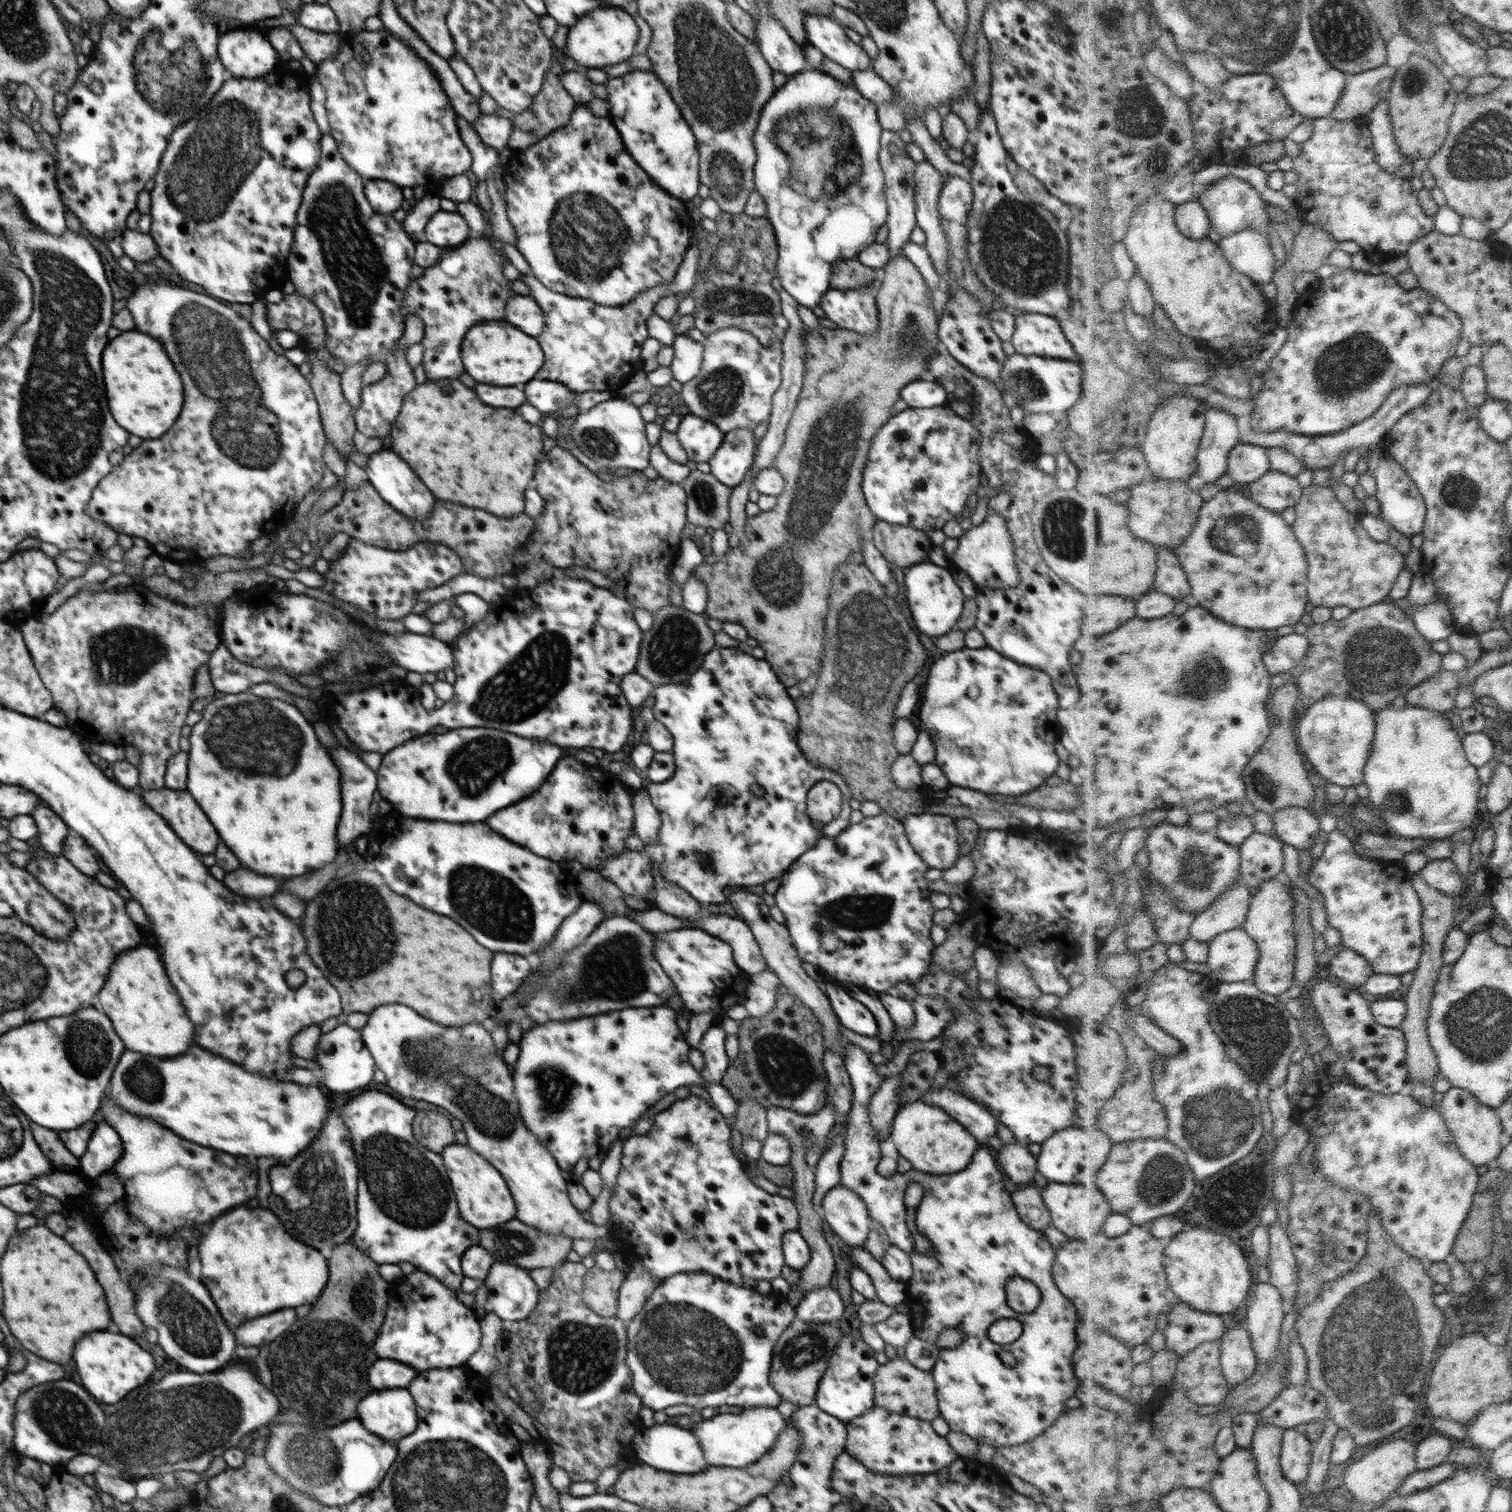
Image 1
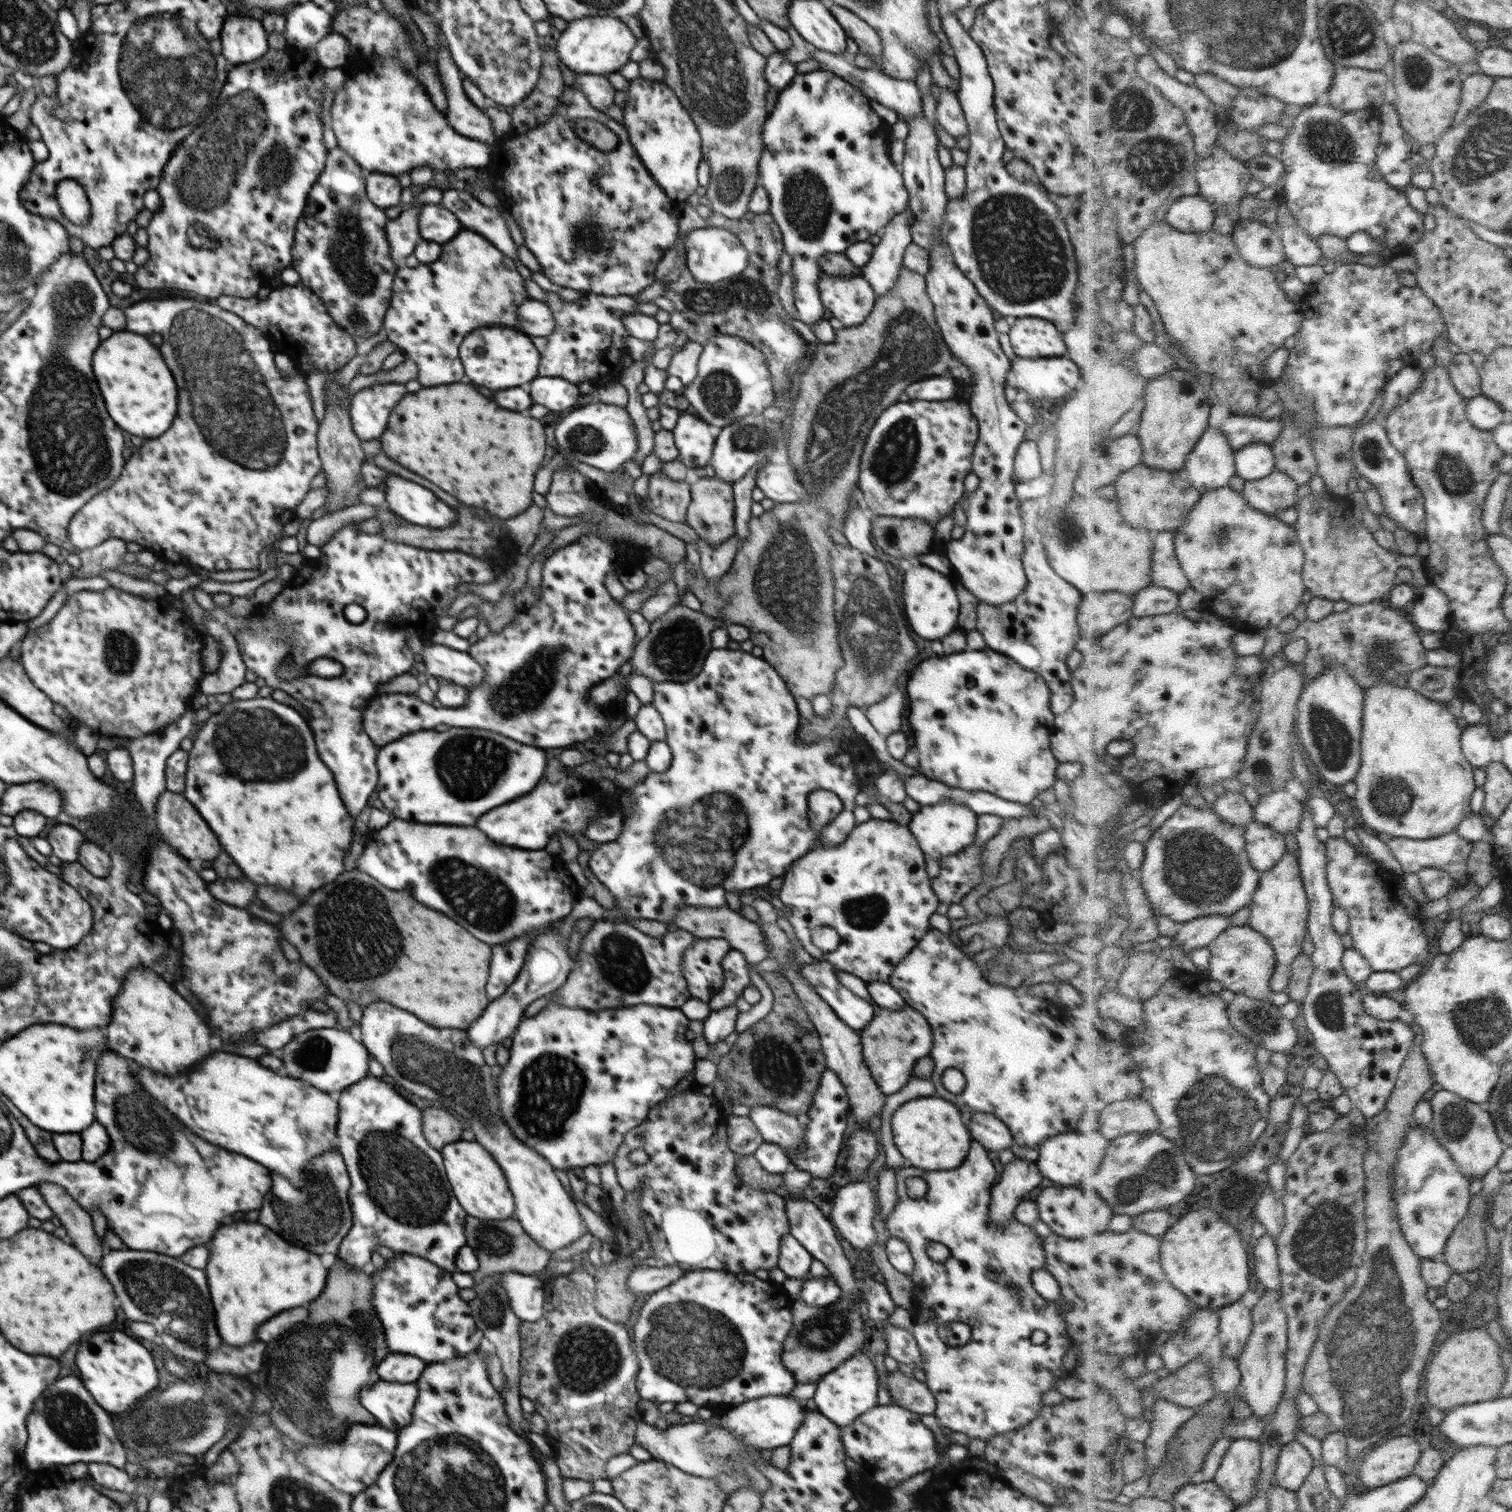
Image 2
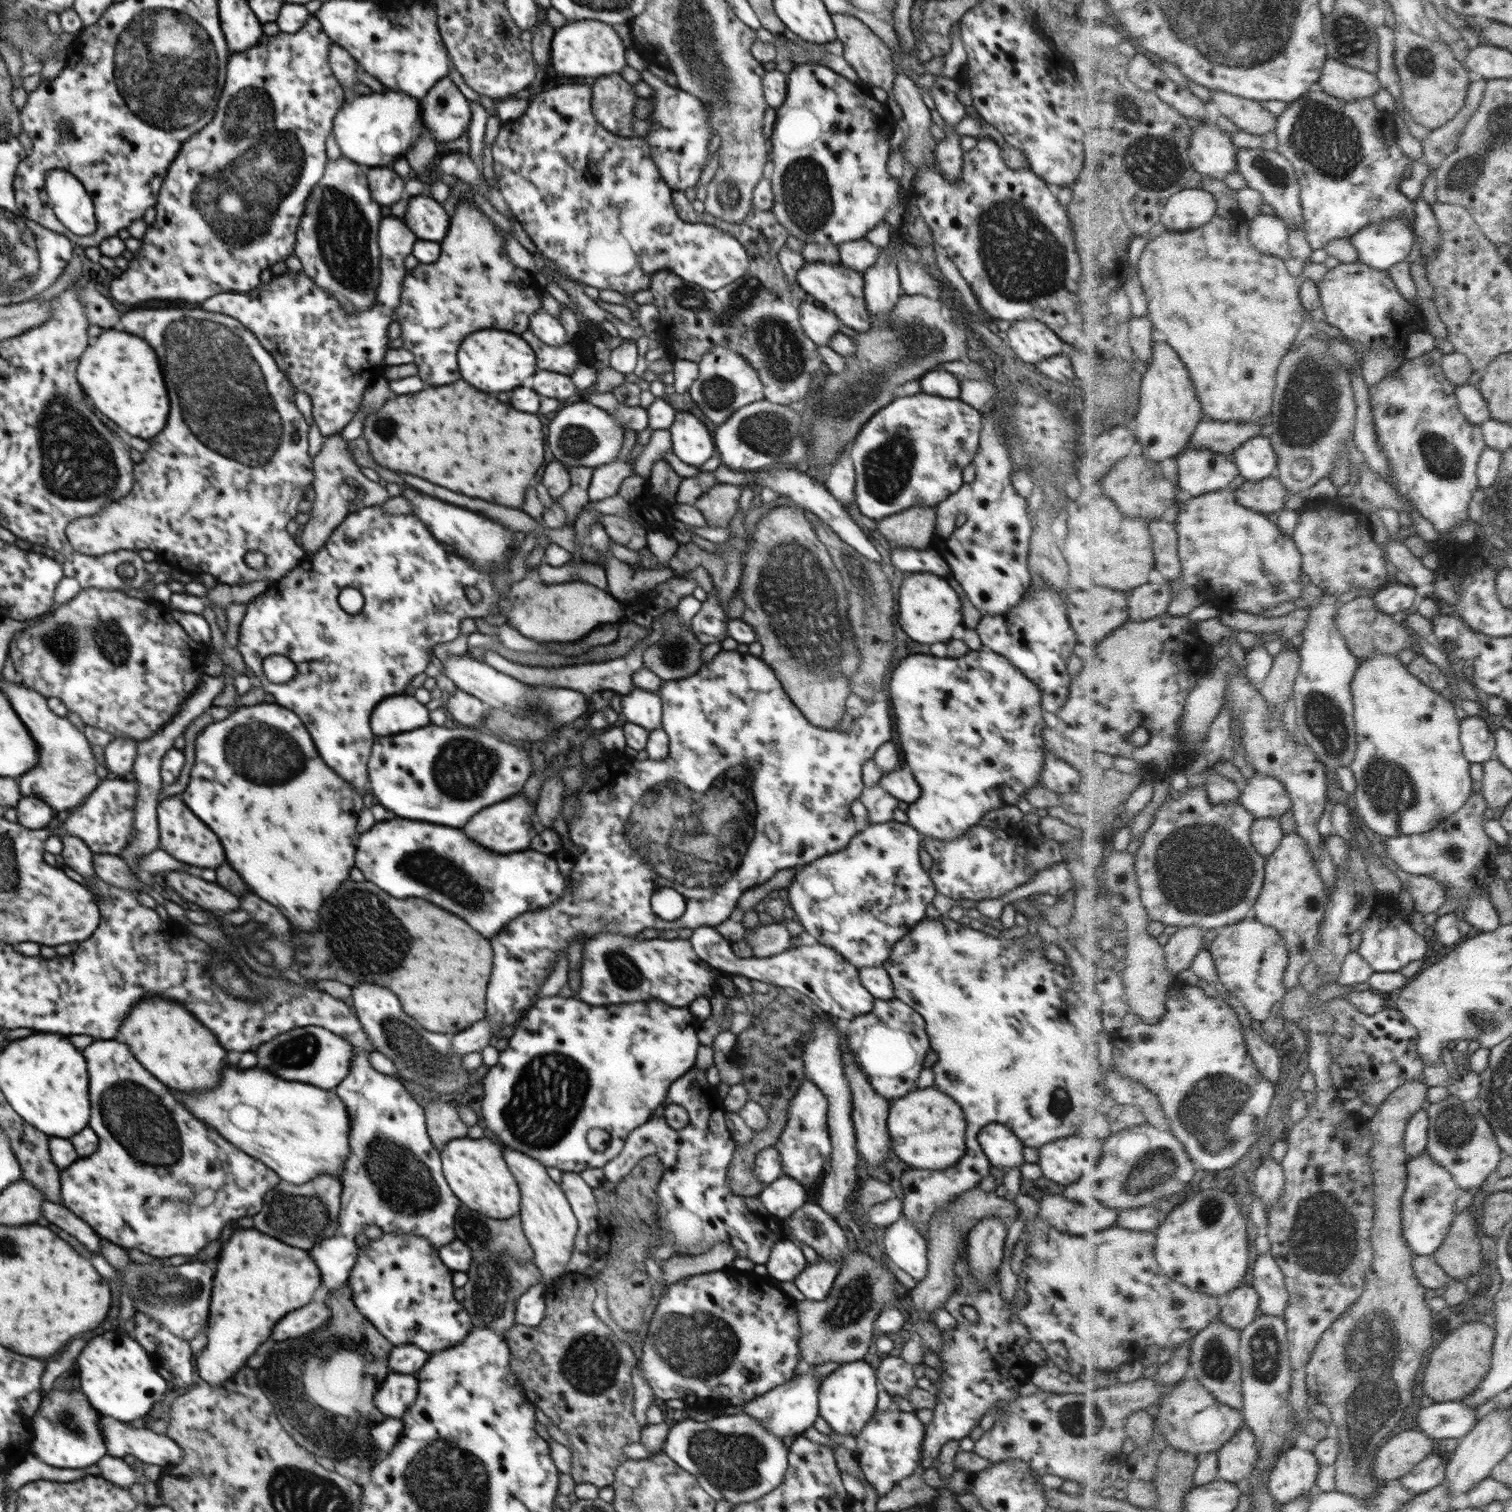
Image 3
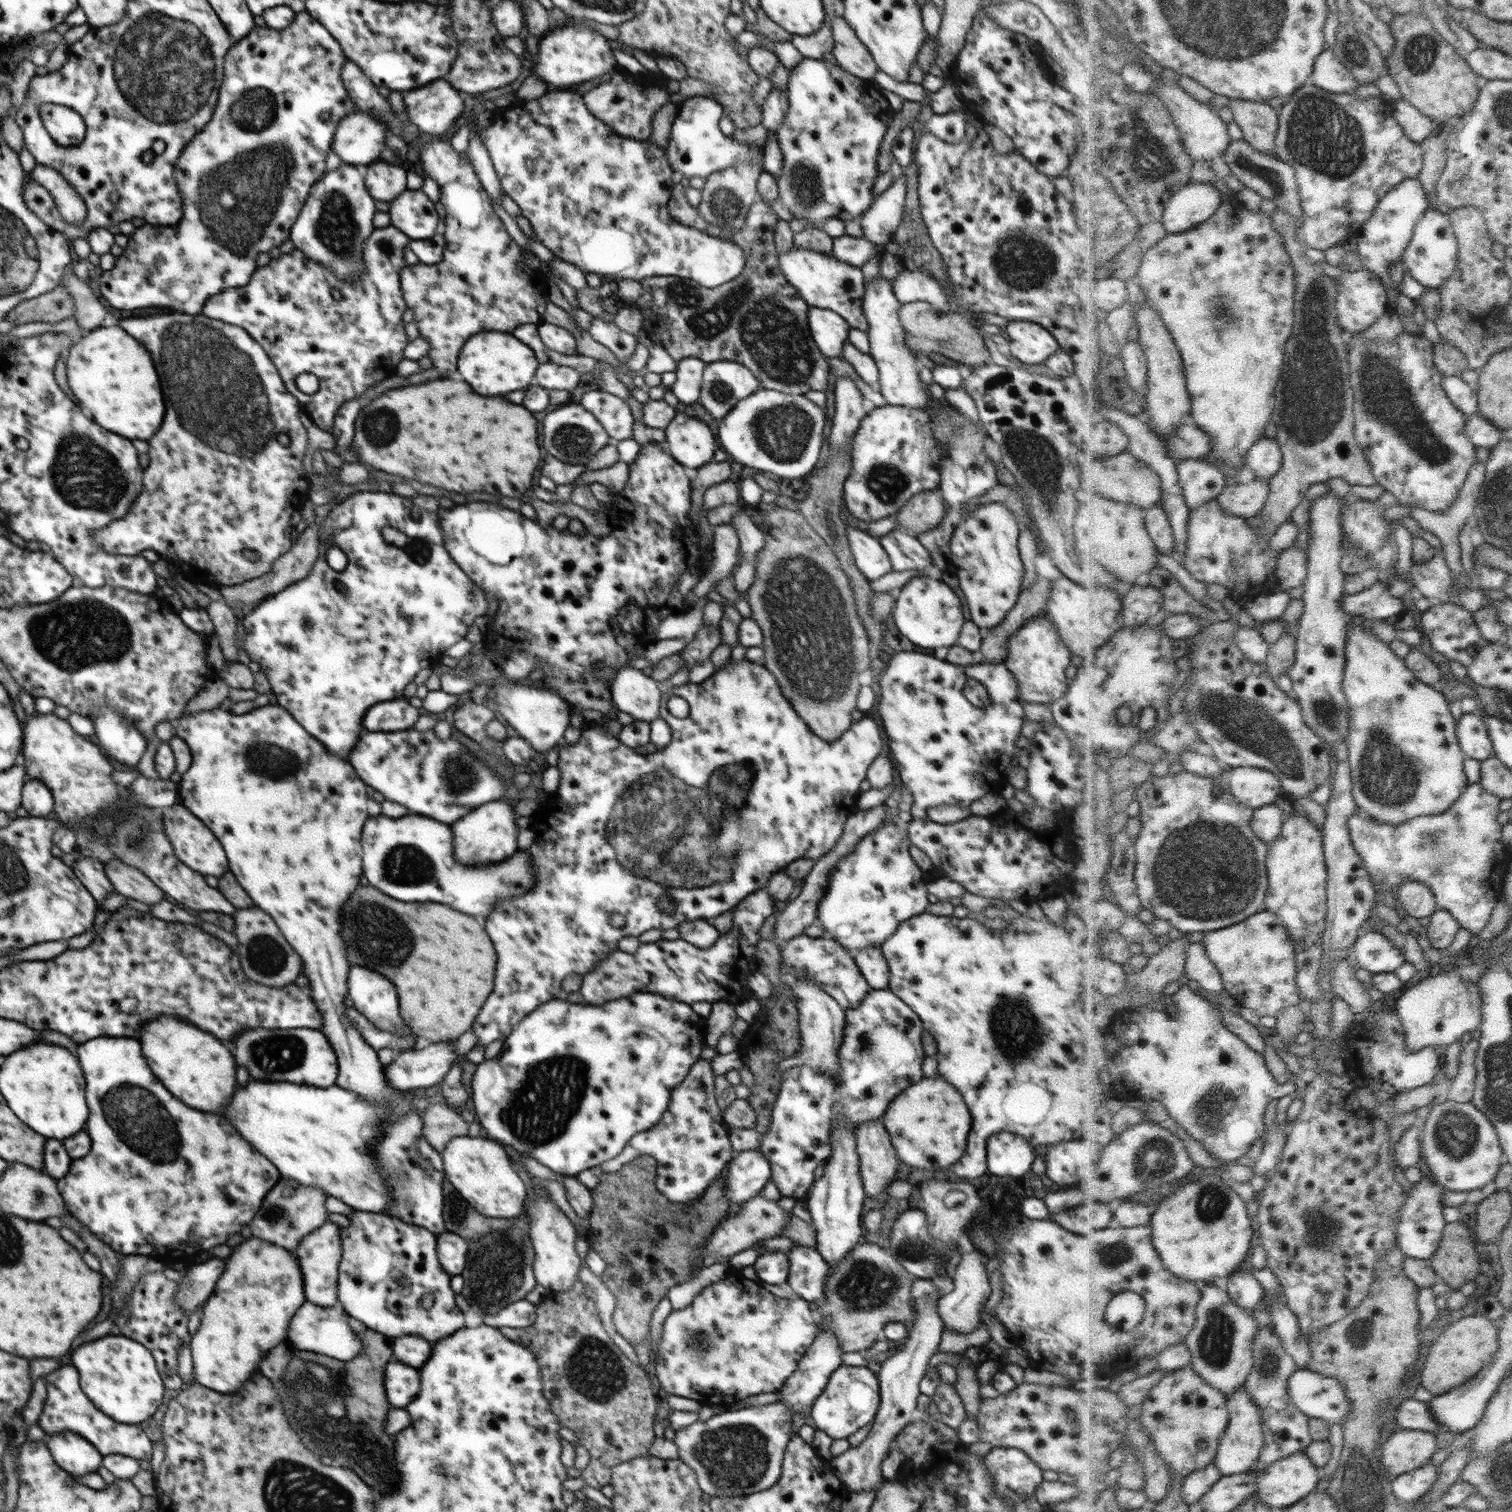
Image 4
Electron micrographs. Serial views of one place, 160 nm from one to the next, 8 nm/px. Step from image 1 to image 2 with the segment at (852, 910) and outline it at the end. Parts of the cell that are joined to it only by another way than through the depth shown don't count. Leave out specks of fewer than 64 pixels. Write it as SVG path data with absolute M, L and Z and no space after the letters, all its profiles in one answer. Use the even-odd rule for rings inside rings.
M820 789L808 795L808 820L816 833L820 833L842 808L840 797L832 791ZM878 818L857 823L842 844L827 847L816 845L788 867L778 892L780 902L785 904L782 911L792 922L796 938L813 958L827 960L837 970L864 981L888 981L895 966L904 960L931 928L930 916L937 912L940 903L926 870L925 857L908 825ZM822 926L834 928L840 934L840 948L824 952L814 946L812 936Z

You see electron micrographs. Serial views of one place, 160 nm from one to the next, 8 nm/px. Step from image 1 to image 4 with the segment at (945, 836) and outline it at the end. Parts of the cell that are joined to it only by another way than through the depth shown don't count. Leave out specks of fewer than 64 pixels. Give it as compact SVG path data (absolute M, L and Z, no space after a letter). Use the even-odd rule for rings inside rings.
M898 652L884 675L879 680L882 698L877 708L884 732L890 741L888 746L892 758L898 764L902 790L912 794L911 814L913 818L927 818L927 810L939 804L956 804L969 807L979 798L990 793L1000 793L1010 772L1017 764L1026 767L1023 759L1016 756L1018 736L1027 719L1024 705L1019 698L1019 686L1004 661L992 664L977 660L968 666L952 664L944 659L932 658L916 652ZM968 680L978 680L986 692L989 703L976 707L970 703L962 690Z

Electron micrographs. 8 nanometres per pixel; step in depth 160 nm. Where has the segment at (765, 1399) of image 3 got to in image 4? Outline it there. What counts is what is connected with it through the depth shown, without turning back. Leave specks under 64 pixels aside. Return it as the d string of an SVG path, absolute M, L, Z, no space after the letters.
M820 1328L804 1357L799 1360L797 1369L786 1379L785 1385L778 1391L779 1402L785 1404L794 1413L803 1412L806 1424L812 1424L811 1408L814 1401L823 1393L832 1372L842 1365L843 1354L835 1334L827 1328Z

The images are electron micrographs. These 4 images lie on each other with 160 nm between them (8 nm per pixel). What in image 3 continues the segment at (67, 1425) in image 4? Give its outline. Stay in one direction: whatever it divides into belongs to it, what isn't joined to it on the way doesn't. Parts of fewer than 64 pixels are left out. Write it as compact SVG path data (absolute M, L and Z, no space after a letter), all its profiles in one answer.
M99 1416L108 1456L123 1458L132 1455L146 1465L161 1468L182 1461L182 1448L168 1435L156 1434L152 1428L136 1430L111 1416Z

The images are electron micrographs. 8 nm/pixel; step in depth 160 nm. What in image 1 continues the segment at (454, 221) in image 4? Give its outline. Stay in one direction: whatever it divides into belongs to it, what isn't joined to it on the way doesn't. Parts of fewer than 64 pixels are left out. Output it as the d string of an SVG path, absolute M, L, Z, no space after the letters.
M473 235L462 246L445 250L436 264L425 269L422 277L412 277L406 290L403 315L406 321L416 315L424 323L422 364L430 380L458 378L464 372L458 344L469 328L486 320L505 320L507 300L516 293L502 273L502 262L488 238Z

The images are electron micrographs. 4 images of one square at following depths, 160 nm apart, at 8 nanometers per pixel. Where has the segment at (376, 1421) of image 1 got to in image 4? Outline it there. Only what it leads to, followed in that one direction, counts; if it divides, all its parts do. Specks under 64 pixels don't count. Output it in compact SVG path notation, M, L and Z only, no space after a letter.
M391 1360L385 1366L385 1394L390 1408L406 1408L420 1390L420 1369Z

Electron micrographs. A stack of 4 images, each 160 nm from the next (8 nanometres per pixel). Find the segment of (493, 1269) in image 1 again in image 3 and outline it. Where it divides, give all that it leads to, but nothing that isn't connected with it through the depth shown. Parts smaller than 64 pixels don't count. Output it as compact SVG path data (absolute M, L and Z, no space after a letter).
M538 1283L528 1288L528 1290L520 1296L517 1300L515 1316L517 1326L534 1327L542 1322L546 1309L543 1294L544 1290L544 1284Z

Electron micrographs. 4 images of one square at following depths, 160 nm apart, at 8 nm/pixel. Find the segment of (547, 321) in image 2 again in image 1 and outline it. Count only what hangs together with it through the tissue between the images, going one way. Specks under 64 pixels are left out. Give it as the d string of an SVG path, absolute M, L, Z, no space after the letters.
M525 295L507 300L505 320L530 336L538 336L545 325L543 310L532 297Z

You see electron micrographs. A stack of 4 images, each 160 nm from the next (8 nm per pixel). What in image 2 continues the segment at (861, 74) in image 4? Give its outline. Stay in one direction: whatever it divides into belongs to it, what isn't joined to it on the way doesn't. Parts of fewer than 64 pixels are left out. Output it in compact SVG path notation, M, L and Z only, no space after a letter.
M834 5L829 10L844 30L847 38L858 44L860 54L867 55L873 63L873 69L884 73L882 67L882 40L878 33L866 21L862 21L856 14L843 6Z

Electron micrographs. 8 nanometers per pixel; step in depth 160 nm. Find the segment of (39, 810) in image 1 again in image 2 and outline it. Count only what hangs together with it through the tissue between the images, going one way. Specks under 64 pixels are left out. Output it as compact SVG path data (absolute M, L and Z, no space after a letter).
M54 823L46 840L52 847L52 852L62 862L75 863L79 857L79 846L86 841L85 835L72 825Z

